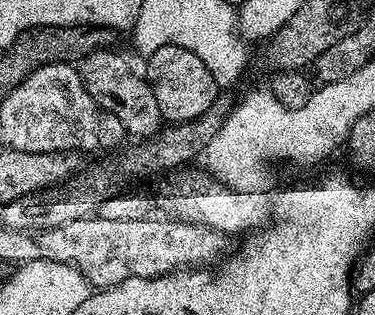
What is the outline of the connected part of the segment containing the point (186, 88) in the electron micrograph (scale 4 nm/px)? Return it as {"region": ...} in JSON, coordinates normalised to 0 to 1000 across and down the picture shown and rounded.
{"region":[[[427,149],[392,181],[381,241],[395,257],[403,289],[413,289],[413,327],[424,327],[424,352],[440,378],[512,378],[541,365],[568,330],[584,317],[584,273],[541,213],[541,187],[491,149]]]}

